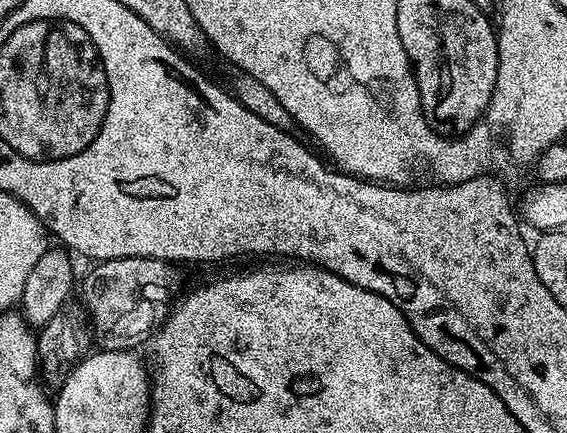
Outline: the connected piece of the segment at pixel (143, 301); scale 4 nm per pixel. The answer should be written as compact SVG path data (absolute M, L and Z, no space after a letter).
M116 257L110 261L98 261L92 268L82 279L81 285L79 281L79 301L89 315L92 336L96 344L97 341L101 344L98 346L102 350L136 350L136 345L145 336L148 338L165 324L175 308L175 298L182 292L181 273L177 270L180 268L172 261L150 257Z

